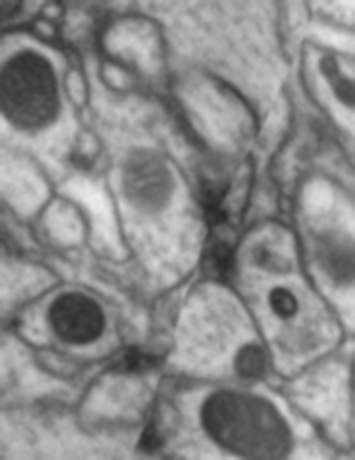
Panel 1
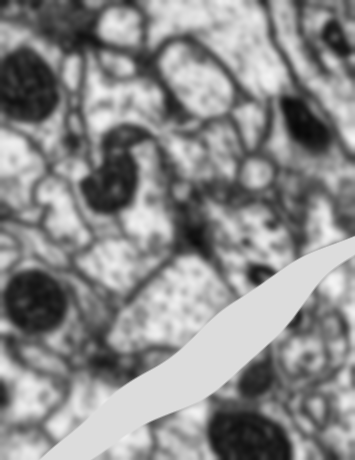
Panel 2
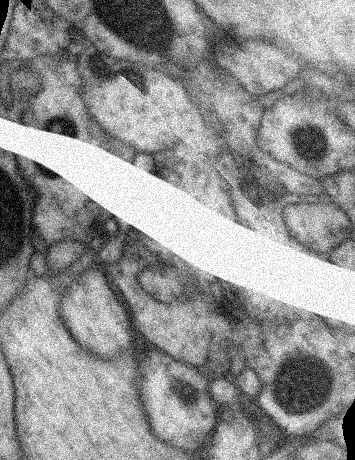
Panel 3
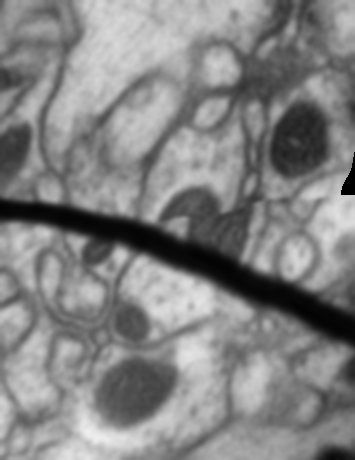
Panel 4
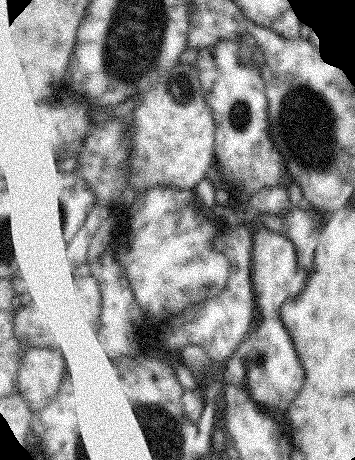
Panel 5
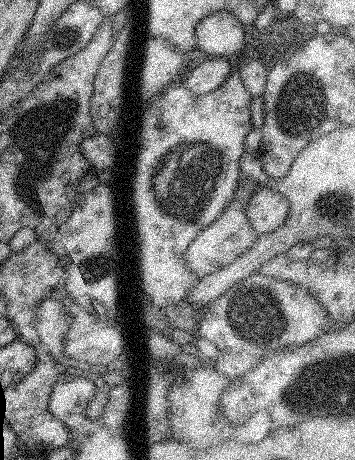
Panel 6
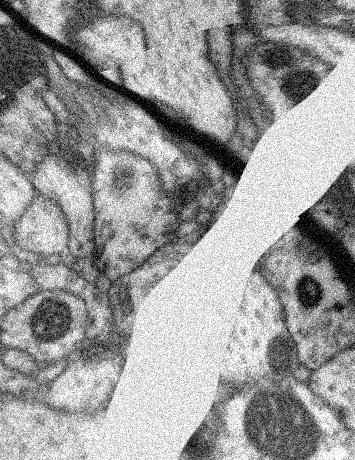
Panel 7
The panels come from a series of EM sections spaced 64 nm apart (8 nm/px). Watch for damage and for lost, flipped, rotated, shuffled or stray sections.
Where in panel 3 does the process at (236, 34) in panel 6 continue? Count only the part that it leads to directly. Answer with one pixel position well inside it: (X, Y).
(175, 395)

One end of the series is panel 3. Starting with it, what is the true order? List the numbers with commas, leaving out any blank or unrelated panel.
3, 5, 7, 1, 2, 4, 6

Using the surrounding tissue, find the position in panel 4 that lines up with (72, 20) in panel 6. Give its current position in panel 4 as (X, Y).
(22, 56)

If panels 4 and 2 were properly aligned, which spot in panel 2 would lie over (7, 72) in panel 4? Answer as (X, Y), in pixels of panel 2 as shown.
(324, 26)

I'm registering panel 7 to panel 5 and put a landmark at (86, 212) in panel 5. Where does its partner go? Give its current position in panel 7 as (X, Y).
(80, 298)

